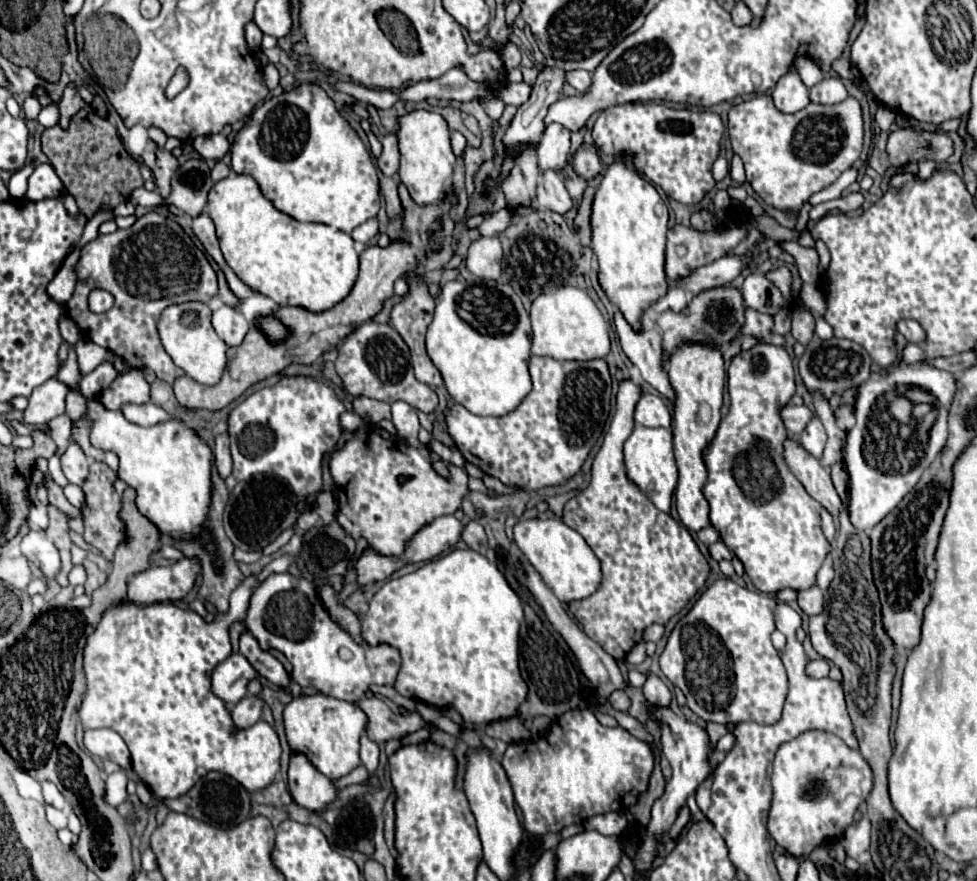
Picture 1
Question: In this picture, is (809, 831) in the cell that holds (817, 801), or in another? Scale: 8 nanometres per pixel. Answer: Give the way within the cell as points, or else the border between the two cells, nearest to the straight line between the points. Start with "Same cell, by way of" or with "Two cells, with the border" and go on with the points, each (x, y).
Same cell, by way of (809, 817)

